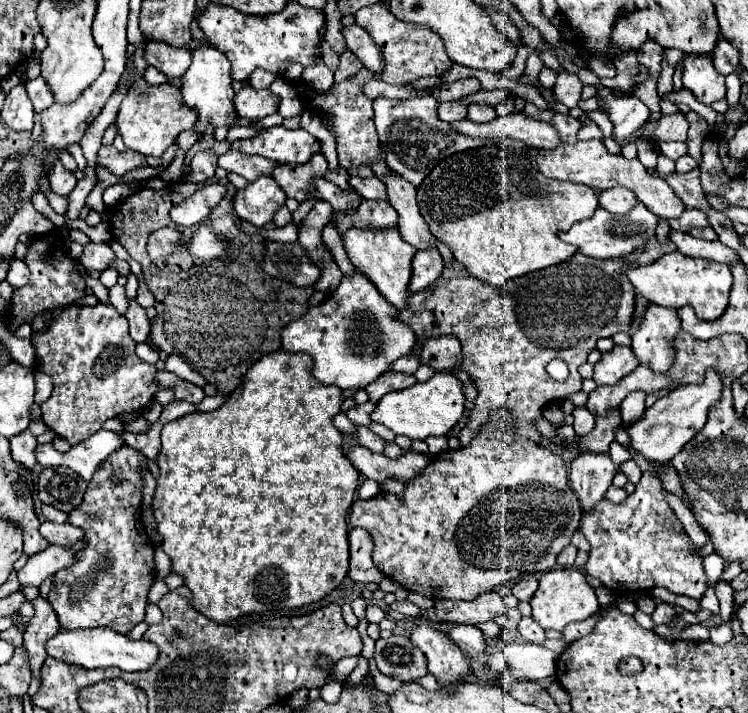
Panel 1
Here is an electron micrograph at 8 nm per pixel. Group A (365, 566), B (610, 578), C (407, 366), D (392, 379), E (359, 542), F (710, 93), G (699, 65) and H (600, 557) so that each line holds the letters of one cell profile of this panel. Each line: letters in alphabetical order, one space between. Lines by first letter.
A E
B H
C
D
F G

